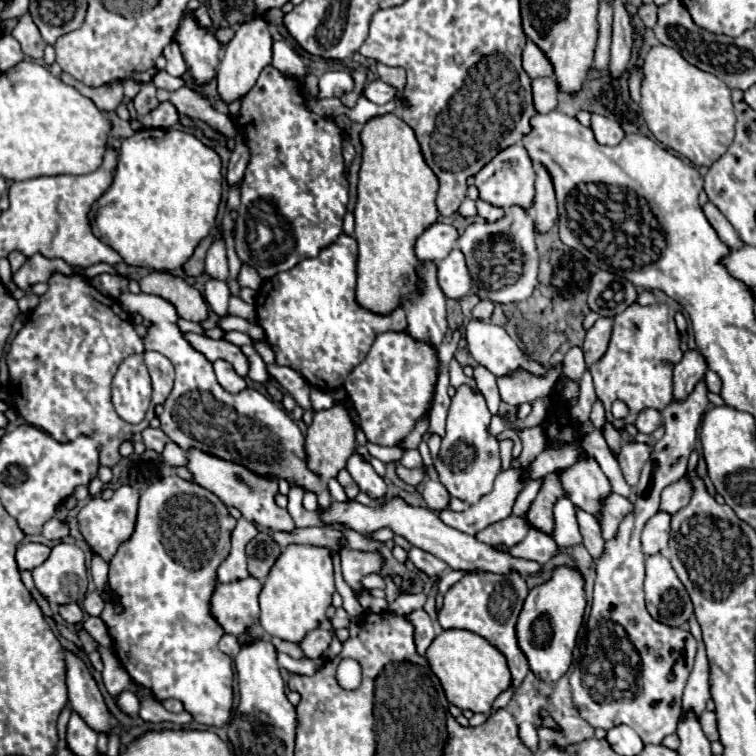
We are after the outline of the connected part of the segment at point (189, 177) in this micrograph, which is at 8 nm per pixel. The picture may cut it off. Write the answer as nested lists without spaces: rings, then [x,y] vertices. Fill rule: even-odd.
[[[142,128],[120,146],[118,166],[110,188],[96,200],[89,213],[90,228],[98,240],[114,248],[122,262],[138,268],[172,272],[182,268],[202,238],[210,234],[216,222],[222,192],[222,162],[218,154],[204,146],[196,136],[182,130]]]

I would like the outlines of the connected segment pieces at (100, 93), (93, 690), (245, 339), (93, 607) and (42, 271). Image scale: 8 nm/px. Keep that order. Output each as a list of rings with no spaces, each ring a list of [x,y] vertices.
[[[62,72],[60,74],[60,80],[74,86],[80,94],[88,96],[90,100],[94,100],[94,104],[104,110],[104,112],[112,112],[116,110],[122,100],[124,100],[124,90],[122,90],[122,84],[120,82],[110,82],[110,84],[104,84],[104,86],[98,86],[98,88],[90,88],[86,84],[82,84],[80,80],[74,80],[68,72]]]
[[[66,652],[66,664],[68,664],[68,678],[66,678],[68,702],[72,710],[80,714],[82,720],[90,728],[94,728],[94,732],[110,736],[112,732],[110,714],[86,664],[72,652]]]
[[[228,331],[226,332],[223,339],[237,346],[242,346],[244,344],[252,344],[252,339],[250,338],[250,336],[239,331]]]
[[[90,592],[90,594],[84,598],[82,608],[84,608],[84,612],[86,612],[88,616],[98,616],[98,614],[102,612],[102,608],[104,608],[104,600],[102,600],[102,596],[100,596],[98,592]]]
[[[34,254],[32,258],[26,260],[26,264],[12,276],[14,284],[20,290],[28,290],[30,286],[38,284],[38,282],[48,282],[48,278],[58,272],[64,276],[74,276],[76,270],[72,266],[68,266],[64,260],[48,260],[42,254]]]

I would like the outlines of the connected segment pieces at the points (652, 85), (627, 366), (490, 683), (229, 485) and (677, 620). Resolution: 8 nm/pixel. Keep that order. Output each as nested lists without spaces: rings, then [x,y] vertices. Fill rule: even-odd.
[[[664,44],[652,46],[644,58],[642,82],[642,118],[658,142],[688,158],[694,166],[710,166],[718,160],[734,140],[734,108],[732,92],[710,72],[702,72],[688,64],[680,52]]]
[[[632,304],[622,314],[614,318],[612,338],[606,354],[592,364],[590,372],[594,376],[596,394],[606,408],[608,422],[622,430],[624,424],[634,424],[636,416],[644,408],[658,408],[670,404],[672,400],[672,368],[682,360],[680,350],[680,334],[674,324],[674,310],[666,304],[640,306]],[[614,400],[622,400],[630,408],[630,416],[624,420],[616,420],[610,412]]]
[[[444,630],[438,634],[426,650],[426,660],[438,676],[448,702],[460,710],[490,714],[496,696],[512,682],[506,658],[490,642],[470,630]]]
[[[196,448],[188,450],[188,470],[194,474],[196,484],[214,492],[226,506],[238,508],[242,512],[242,516],[256,522],[260,528],[272,530],[272,532],[294,532],[296,526],[294,526],[292,516],[288,514],[288,510],[276,506],[276,502],[274,502],[274,496],[278,494],[278,482],[276,480],[256,476],[254,472],[246,470],[240,464],[210,456],[210,454],[200,452]]]
[[[662,554],[646,558],[646,606],[654,620],[678,628],[692,616],[692,602],[672,564]]]

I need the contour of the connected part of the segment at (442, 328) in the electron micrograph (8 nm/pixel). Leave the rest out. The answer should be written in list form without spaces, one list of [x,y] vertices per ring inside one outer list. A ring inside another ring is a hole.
[[[430,262],[418,268],[418,276],[424,288],[422,294],[416,294],[406,304],[406,332],[418,342],[438,348],[446,334],[446,296],[436,282],[436,268]]]

